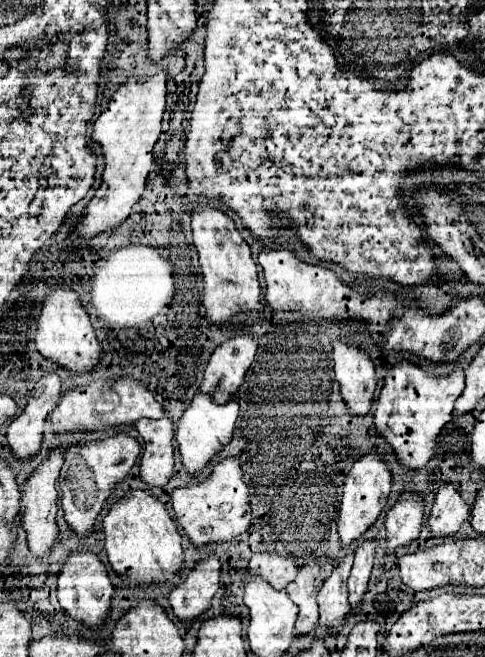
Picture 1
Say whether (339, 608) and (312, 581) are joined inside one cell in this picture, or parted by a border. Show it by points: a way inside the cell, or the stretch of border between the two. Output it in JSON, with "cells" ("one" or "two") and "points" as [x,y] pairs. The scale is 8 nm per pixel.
{"cells":"two","points":[[318,623],[319,611],[318,604],[316,601],[317,594],[320,592],[321,586],[323,586],[325,580],[328,580],[331,577],[334,567]]}

